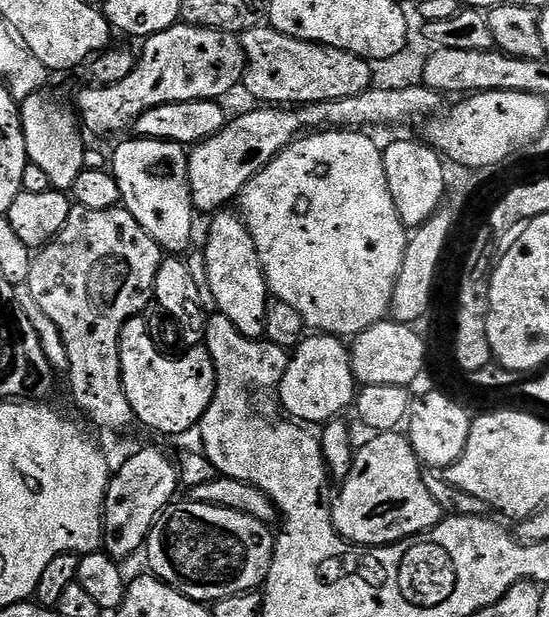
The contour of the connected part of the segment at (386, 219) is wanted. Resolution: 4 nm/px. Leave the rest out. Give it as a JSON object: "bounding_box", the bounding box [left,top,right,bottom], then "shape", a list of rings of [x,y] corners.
{"bounding_box":[240,131,408,339],"shape":[[[314,131],[309,135],[303,135],[293,141],[287,149],[280,151],[280,155],[276,155],[276,159],[268,163],[268,167],[261,169],[240,194],[240,202],[242,201],[240,216],[256,243],[256,251],[260,255],[260,263],[266,276],[267,290],[273,296],[284,299],[284,303],[296,307],[296,311],[300,311],[300,315],[311,330],[343,339],[353,338],[365,331],[369,325],[375,325],[389,314],[390,301],[394,297],[394,288],[398,282],[400,267],[404,263],[408,240],[406,224],[402,222],[396,211],[396,203],[392,203],[392,191],[388,191],[388,179],[382,158],[383,150],[380,145],[378,149],[377,143],[364,134],[365,132],[362,131]]]}

